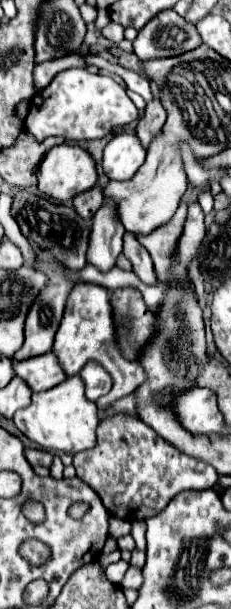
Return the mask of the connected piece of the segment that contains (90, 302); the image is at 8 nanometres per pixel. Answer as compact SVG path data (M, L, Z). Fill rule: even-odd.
M76 284L66 300L64 316L52 348L54 354L58 356L60 366L68 376L74 376L76 372L80 372L80 368L88 360L96 360L110 372L110 376L114 378L114 388L96 401L100 412L106 412L116 400L132 394L138 382L144 382L144 372L140 370L140 366L136 366L136 362L126 360L124 354L120 352L120 346L116 342L116 326L114 326L112 310L114 308L110 302L110 290L98 284Z

